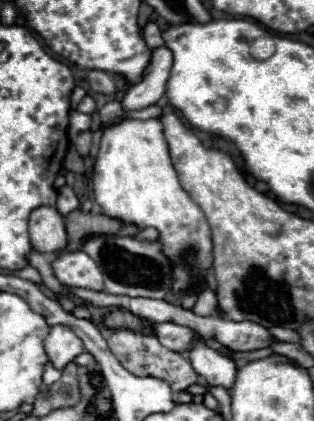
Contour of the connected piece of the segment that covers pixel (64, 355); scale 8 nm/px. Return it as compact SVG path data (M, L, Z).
M53 326L45 338L47 358L57 370L63 370L83 350L83 342L67 326Z

